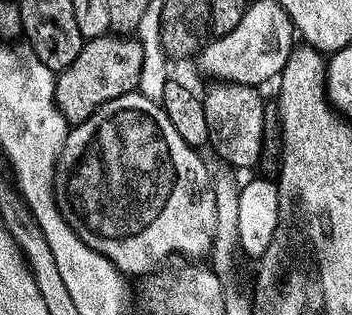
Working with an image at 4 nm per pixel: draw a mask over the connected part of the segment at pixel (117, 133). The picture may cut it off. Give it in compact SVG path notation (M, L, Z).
M136 91L126 93L117 99L109 99L93 115L89 115L84 121L72 124L67 131L67 138L63 144L63 149L59 152L59 161L55 164L55 204L59 206L59 214L69 223L69 227L93 251L105 255L124 275L131 273L143 273L147 275L156 267L162 266L166 257L171 257L174 253L184 253L182 256L187 259L203 259L210 254L214 243L215 228L217 227L217 203L214 197L213 174L207 170L205 162L199 158L200 150L194 145L187 145L177 135L177 127L169 123L169 115L165 115L162 104L158 101L150 101L145 95Z

